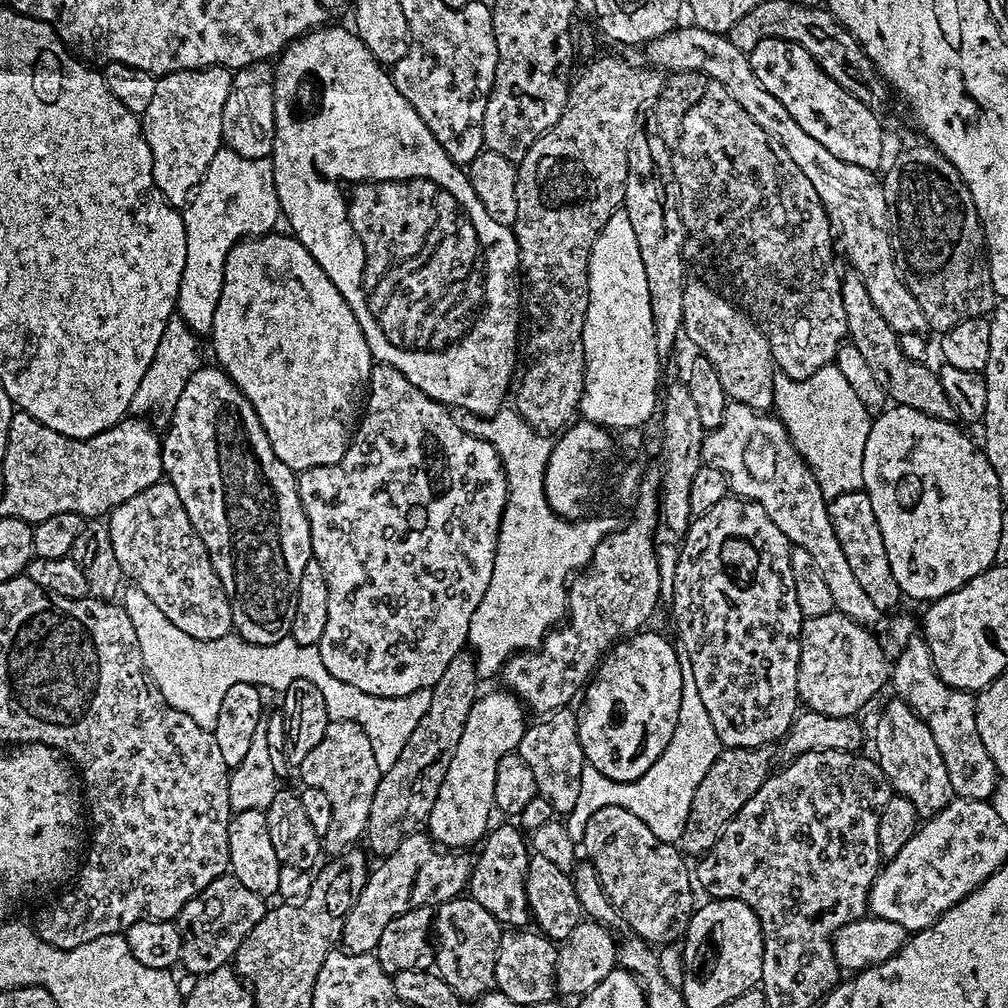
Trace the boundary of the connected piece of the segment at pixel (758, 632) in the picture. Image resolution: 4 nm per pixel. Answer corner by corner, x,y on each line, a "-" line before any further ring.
726,498
706,514
695,517
682,537
684,545
672,572
672,620
676,623
679,647
690,658
690,670
694,670
694,683
698,685
698,695
706,705
706,714
714,722
714,734
718,734
724,748
767,748
783,741
788,735
792,720
798,711
798,658
800,657
800,631
805,622
802,610
798,610
798,594
794,594
794,574
790,570
790,554
793,545
788,543
786,534
770,522
770,514
762,510
752,500

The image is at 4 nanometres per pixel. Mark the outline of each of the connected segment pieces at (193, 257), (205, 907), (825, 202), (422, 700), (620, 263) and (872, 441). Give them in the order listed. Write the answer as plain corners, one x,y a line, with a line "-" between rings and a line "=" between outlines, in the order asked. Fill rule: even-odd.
221,146
182,215
186,226
186,266
178,286
178,316
193,330
208,330
214,322
214,306
218,306
222,294
226,254
241,238
269,235
276,219
281,219
271,159
242,158
242,154
=
231,874
214,878
206,890
182,906
175,918
174,923
182,938
180,964
183,971
199,978
225,967
235,957
238,946
242,946
242,938
262,922
265,911
265,897
254,894
254,890
246,890
238,878
=
677,26
665,36
650,40
643,45
642,52
649,65
665,73
701,72
709,81
720,84
762,126
762,130
769,132
775,140
794,158
794,162
810,178
810,186
818,190
818,198
832,223
833,233
838,237
838,244
844,247
848,255
851,271
857,272
866,282
866,290
878,309
878,314
886,320
898,334
921,334
929,331
926,314
922,314
922,306
918,306
918,298
910,294
910,290
900,277
900,270
896,266
894,251
894,237
888,223
888,203
884,193
883,183
878,179
875,171
854,166
850,162
842,162
842,158
834,158
822,142
814,142
794,118
790,118
790,110
758,82
758,77
748,61
748,53
738,50
734,42
728,40
727,35
712,33
695,26
-
665,68
665,69
664,69
=
132,586
123,593
122,603
126,614
130,614
130,622
134,622
138,642
142,650
144,665
156,683
156,689
166,698
170,706
182,710
182,714
190,714
198,726
212,730
218,722
218,710
222,706
222,698
230,686
238,686
238,682
254,684
261,689
273,688
276,694
283,693
294,682
305,680
314,682
326,702
329,720
349,720
362,730
366,730
366,738
370,738
370,747
374,750
374,758
378,761
381,772
390,770
394,762
398,762
398,754
402,754
402,746
410,734
414,734
414,726
426,714
426,706
430,706
432,690
423,688
414,690
409,696
375,696
358,690
358,686
350,686
339,678
334,678
326,666
322,666
320,650
317,646
298,646
291,638
270,642
269,644
248,644
241,636
229,634
222,638
203,640
190,638
142,590
=
623,210
610,214
606,226
598,234
588,259
588,309
582,334
584,347
584,393
580,399
579,415
592,424
599,424
609,430
622,428
639,428
647,425
647,420
653,419
658,404
652,400
640,400
636,404
636,412
624,416
624,392
632,388
632,383
652,384
656,376
652,372
632,368
624,364
621,368
612,365
611,356
620,356
624,352
624,340
645,340
652,338
652,311
650,310
650,290
646,286
646,270
642,270
642,254
638,254
638,238
634,238
634,230
630,226
630,218
=
888,406
872,420
872,429
866,438
866,450
862,454
863,491
867,492
870,498
870,506
874,506
874,518
878,518
878,530
882,530
882,542
886,542
886,558
890,558
894,582
898,582
905,597
913,596
916,600
924,600
923,602
931,602
951,592
957,592
966,582
970,582
975,576
996,564
998,534
1002,530
1002,518
1006,514
1006,502
1000,497
998,474
994,474
977,441
975,444
966,433
959,432
956,426
953,421
930,418
930,414
922,414
918,410

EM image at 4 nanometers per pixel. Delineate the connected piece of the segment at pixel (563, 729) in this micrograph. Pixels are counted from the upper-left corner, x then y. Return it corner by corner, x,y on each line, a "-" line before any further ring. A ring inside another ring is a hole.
571,707
555,708
553,712
541,715
537,724
529,723
518,749
519,756
534,774
538,795
546,798
557,814
574,810
574,802
578,802
578,790
582,790
582,770
586,767
578,734
580,722
577,713
572,711

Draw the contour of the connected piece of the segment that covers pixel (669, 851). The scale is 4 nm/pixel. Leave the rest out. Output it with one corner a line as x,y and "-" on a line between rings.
606,806
598,810
586,822
584,839
582,841
582,852
586,855
587,863
598,870
598,878
602,882
602,890
610,898
610,902
616,907
616,912
621,921
629,924
631,931
648,941
653,946
663,946
679,941
684,933
688,931
688,923
694,911
692,904
692,888
694,889
694,876
687,868
685,857
676,844
662,842
630,810
622,810
622,806

